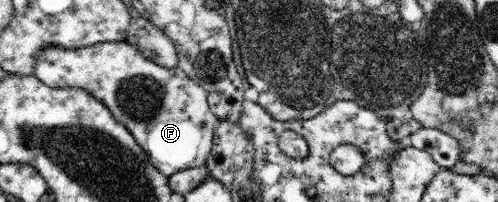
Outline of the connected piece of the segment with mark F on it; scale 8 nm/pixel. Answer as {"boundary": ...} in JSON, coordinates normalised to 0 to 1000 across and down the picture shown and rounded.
{"boundary":[[[223,203],[211,213],[199,213],[195,223],[179,233],[163,233],[163,243],[131,243],[129,233],[118,233],[116,223],[102,223],[102,233],[90,233],[74,302],[70,302],[68,376],[80,391],[90,421],[98,421],[110,441],[122,441],[122,431],[157,431],[159,441],[169,441],[177,450],[187,480],[193,480],[199,500],[207,505],[207,520],[215,525],[215,540],[223,545],[223,569],[271,683],[271,703],[289,738],[289,752],[297,772],[299,802],[321,842],[321,856],[331,861],[335,886],[341,866],[355,861],[363,847],[376,837],[412,827],[416,787],[424,767],[428,728],[428,668],[432,658],[432,614],[440,594],[438,579],[422,545],[422,520],[418,515],[418,460],[408,426],[392,411],[359,327],[345,337],[333,337],[325,322],[315,322],[315,312],[295,292],[287,277],[287,257],[279,257],[279,238],[271,223],[263,223],[259,208],[243,203]]]}

